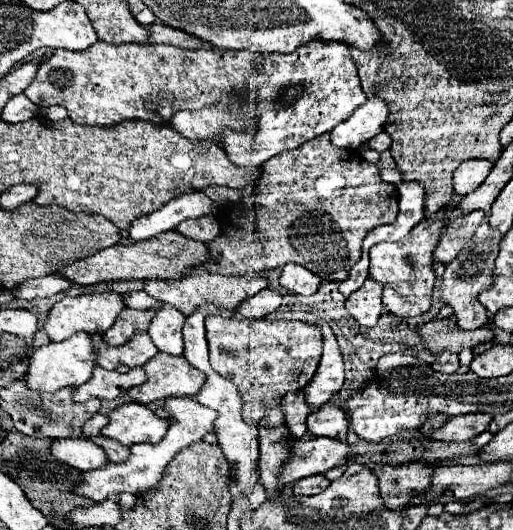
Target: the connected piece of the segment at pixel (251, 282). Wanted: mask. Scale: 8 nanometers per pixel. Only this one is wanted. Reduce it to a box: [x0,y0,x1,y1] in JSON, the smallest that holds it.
[145,272,267,316]

